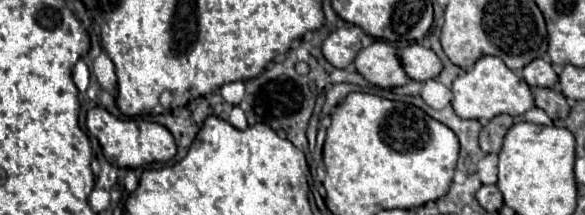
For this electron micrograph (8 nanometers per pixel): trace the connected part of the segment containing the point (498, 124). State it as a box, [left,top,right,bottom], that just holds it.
[480,114,514,154]

